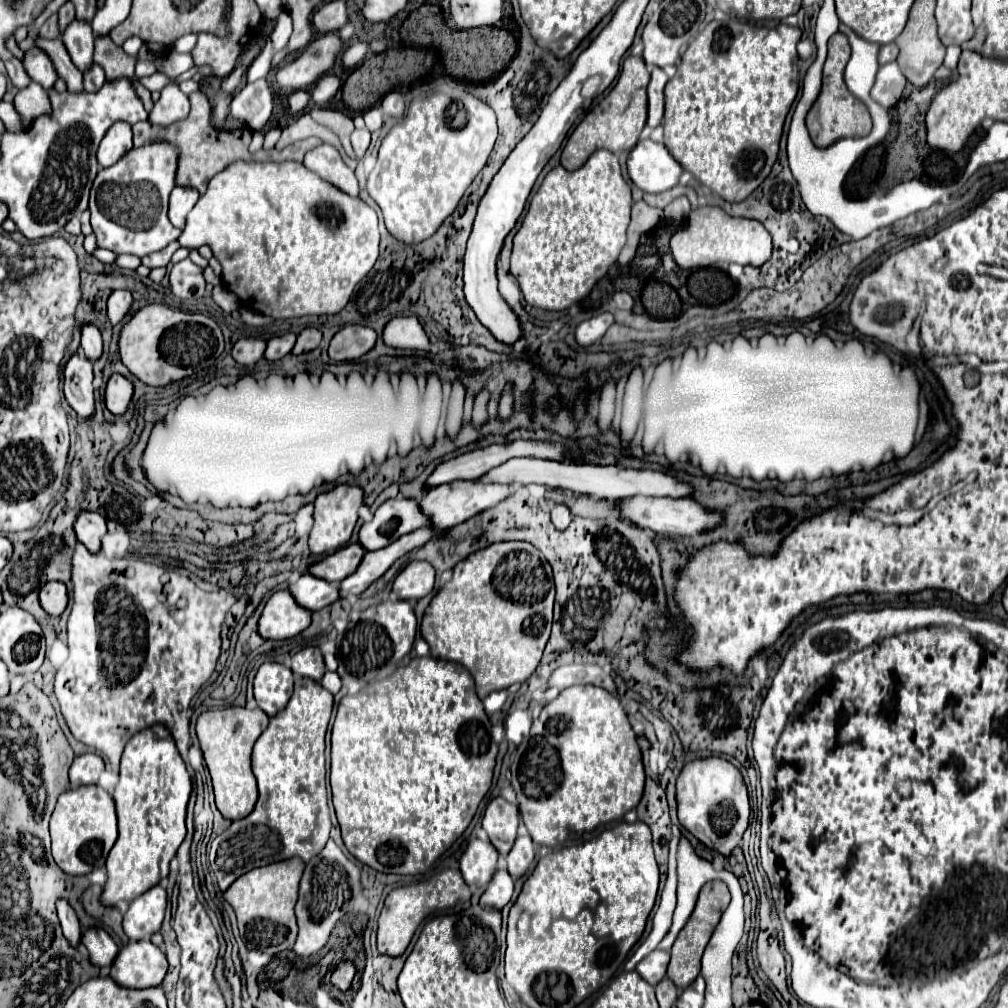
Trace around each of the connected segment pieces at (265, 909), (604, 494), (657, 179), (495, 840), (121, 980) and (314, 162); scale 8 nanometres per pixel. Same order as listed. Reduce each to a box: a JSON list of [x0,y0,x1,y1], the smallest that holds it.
[[224,858,304,956],[482,458,692,500],[628,138,682,192],[482,798,518,856],[110,940,168,988],[304,144,358,196]]

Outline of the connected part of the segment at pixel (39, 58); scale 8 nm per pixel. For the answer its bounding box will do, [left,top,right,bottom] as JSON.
[24,48,58,90]

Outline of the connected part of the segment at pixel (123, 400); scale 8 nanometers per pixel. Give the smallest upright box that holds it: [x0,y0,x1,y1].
[106,374,134,414]

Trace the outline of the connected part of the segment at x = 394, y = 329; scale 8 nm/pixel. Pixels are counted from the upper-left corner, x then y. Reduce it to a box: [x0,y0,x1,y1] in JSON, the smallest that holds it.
[382,316,430,350]

